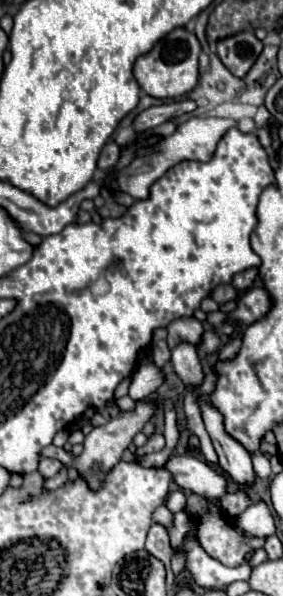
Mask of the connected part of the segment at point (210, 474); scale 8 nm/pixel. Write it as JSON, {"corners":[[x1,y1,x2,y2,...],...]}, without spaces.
{"corners":[[177,455,167,463,175,483,203,499,221,499,227,493,227,475,215,465,187,455]]}

